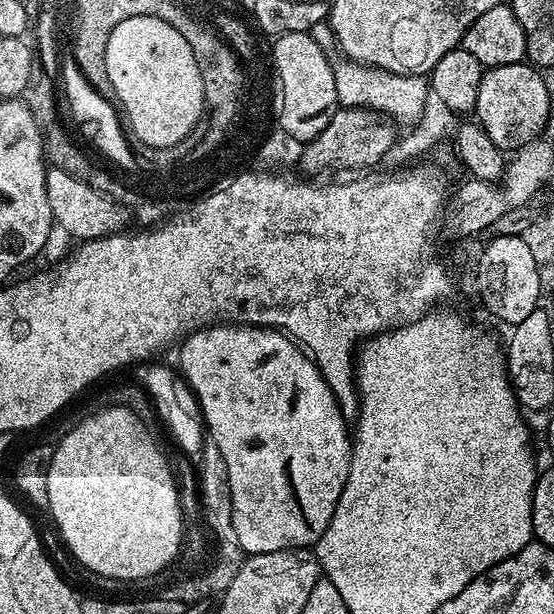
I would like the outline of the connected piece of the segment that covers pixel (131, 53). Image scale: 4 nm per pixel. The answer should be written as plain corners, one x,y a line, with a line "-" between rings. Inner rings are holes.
155,16
124,18
108,38
106,69
119,95
125,123
132,125
136,134
150,139
150,144
166,144
166,136
182,136
182,128
190,128
190,112
198,112
198,76
190,72
190,48
182,45
180,33
169,20

